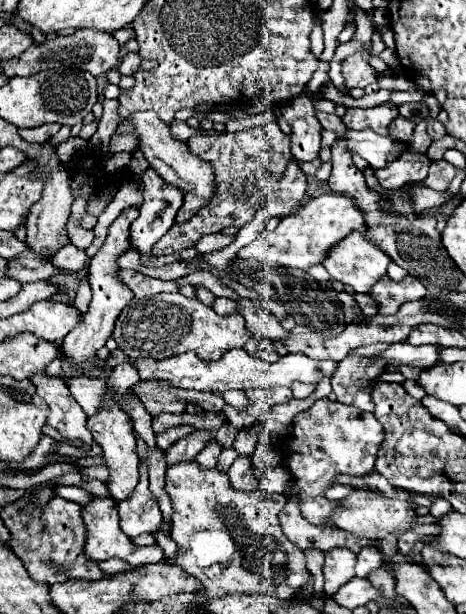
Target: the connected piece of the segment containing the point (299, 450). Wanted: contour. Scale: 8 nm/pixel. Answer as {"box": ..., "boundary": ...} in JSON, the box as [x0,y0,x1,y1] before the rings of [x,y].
{"box":[286,399,384,525],"boundary":[[[320,399],[312,409],[294,417],[290,435],[292,441],[290,451],[286,451],[286,467],[290,471],[290,479],[298,485],[300,513],[304,513],[304,519],[312,525],[332,523],[340,501],[326,499],[324,489],[334,485],[338,475],[362,477],[364,473],[372,473],[378,447],[384,439],[384,429],[372,413],[352,405],[340,405],[338,401]]]}

